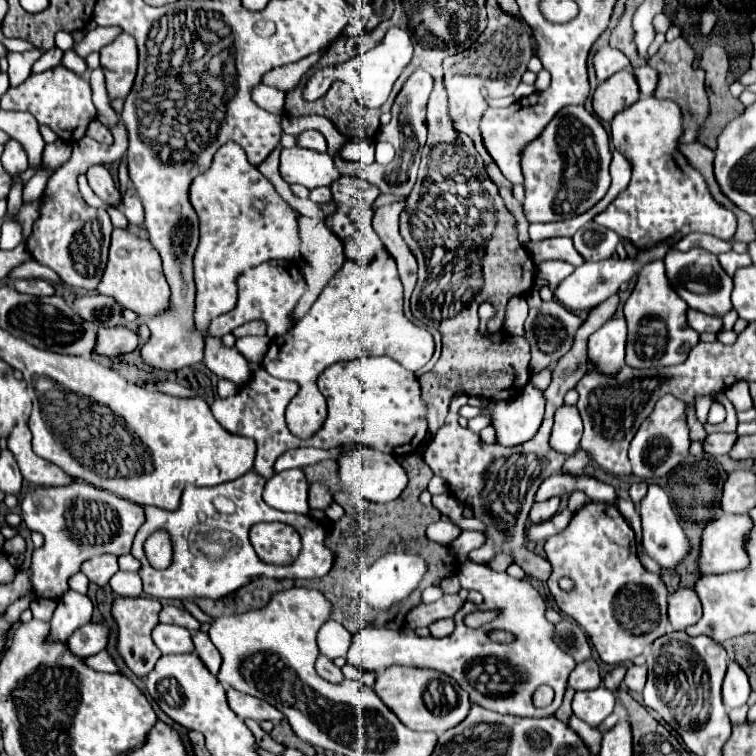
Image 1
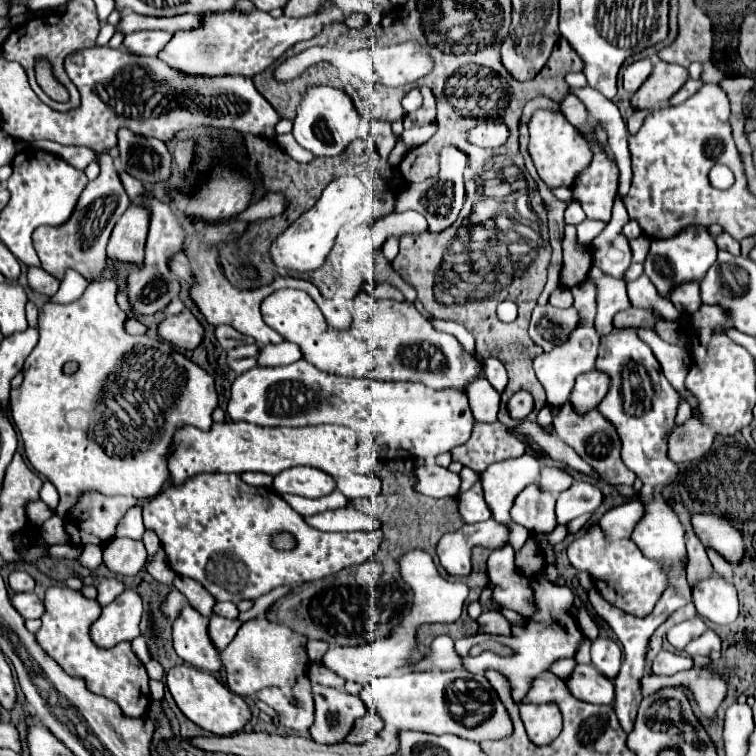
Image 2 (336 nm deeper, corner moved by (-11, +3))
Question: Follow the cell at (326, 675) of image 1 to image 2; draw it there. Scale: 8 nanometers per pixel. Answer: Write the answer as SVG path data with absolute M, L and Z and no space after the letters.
M312 685L316 703L316 721L310 729L310 737L316 743L344 743L354 727L354 721L366 713L366 705L360 697L346 691Z

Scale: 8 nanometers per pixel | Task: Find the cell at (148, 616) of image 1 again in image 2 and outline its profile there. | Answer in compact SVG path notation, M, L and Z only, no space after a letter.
M172 589L172 593L168 595L168 599L166 599L164 605L162 605L162 609L164 609L164 613L168 615L170 621L174 621L174 619L178 617L178 613L180 613L180 609L182 609L182 605L184 605L182 601L184 601L182 593L178 593L176 589Z

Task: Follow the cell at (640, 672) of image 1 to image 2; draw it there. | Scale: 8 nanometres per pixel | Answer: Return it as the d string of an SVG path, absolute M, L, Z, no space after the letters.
M660 651L656 655L656 659L652 661L652 673L656 675L674 675L678 671L684 671L684 669L690 669L694 663L690 657L682 657L682 655L676 655L676 653L670 653L670 651Z

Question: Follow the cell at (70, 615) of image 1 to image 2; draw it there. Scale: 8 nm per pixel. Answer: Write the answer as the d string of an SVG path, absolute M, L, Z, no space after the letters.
M96 577L96 579L98 579L98 603L102 607L112 603L112 599L116 599L126 589L124 583L116 577Z

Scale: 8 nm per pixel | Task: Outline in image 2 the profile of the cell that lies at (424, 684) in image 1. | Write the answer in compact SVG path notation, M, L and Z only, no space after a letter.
M464 669L404 673L396 679L380 677L362 689L360 699L370 711L378 713L386 725L400 731L410 729L434 735L452 733L482 743L488 739L506 739L514 729L512 719L500 697L496 697L490 681L484 675L474 675Z

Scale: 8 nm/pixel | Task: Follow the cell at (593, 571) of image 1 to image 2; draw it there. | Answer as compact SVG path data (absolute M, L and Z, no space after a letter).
M592 525L588 533L576 537L568 545L568 559L578 571L588 571L594 579L594 585L606 601L618 609L632 613L636 617L646 617L652 613L656 601L662 597L668 587L668 577L664 565L654 559L646 559L634 541L606 541L600 525Z

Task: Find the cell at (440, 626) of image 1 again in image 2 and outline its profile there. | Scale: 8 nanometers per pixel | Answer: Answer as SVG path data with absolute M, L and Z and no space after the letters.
M482 611L478 623L480 623L480 631L490 635L508 635L512 627L512 623L500 611Z

